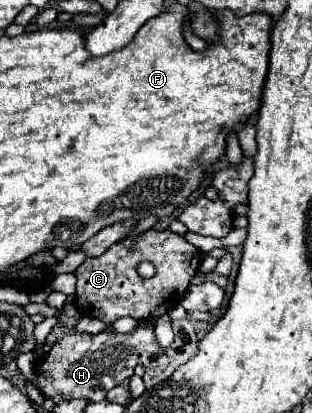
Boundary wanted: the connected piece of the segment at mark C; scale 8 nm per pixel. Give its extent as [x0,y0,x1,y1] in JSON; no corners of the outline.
[75,229,201,329]

